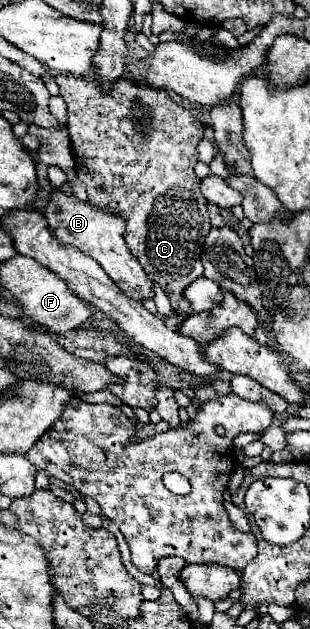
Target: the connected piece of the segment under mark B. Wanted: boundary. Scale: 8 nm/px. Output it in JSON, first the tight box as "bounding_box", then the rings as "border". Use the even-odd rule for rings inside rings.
{"bounding_box":[45,188,153,300],"border":[[[55,188],[49,196],[45,218],[49,222],[51,232],[69,246],[77,246],[83,252],[87,252],[99,266],[104,266],[105,272],[115,284],[135,300],[153,298],[153,282],[143,272],[137,258],[129,252],[123,232],[125,232],[125,220],[117,212],[109,212],[107,208],[93,206],[87,200],[81,202],[75,194],[65,194],[61,188]]]}

